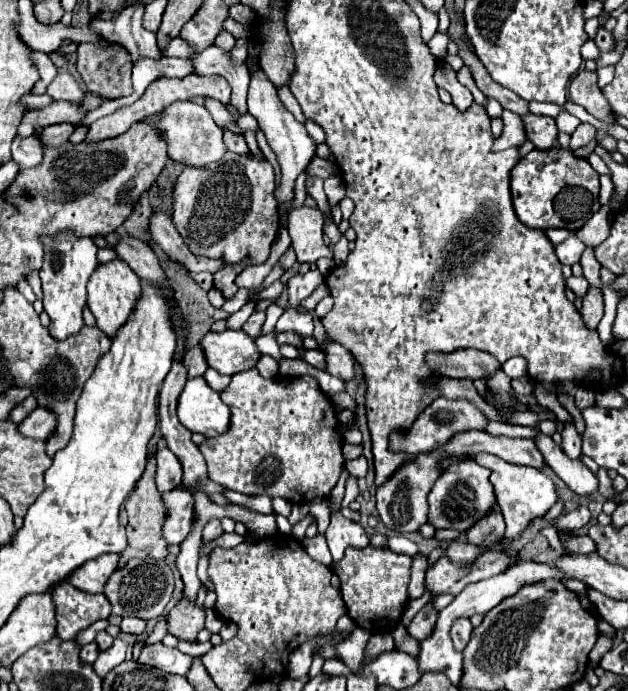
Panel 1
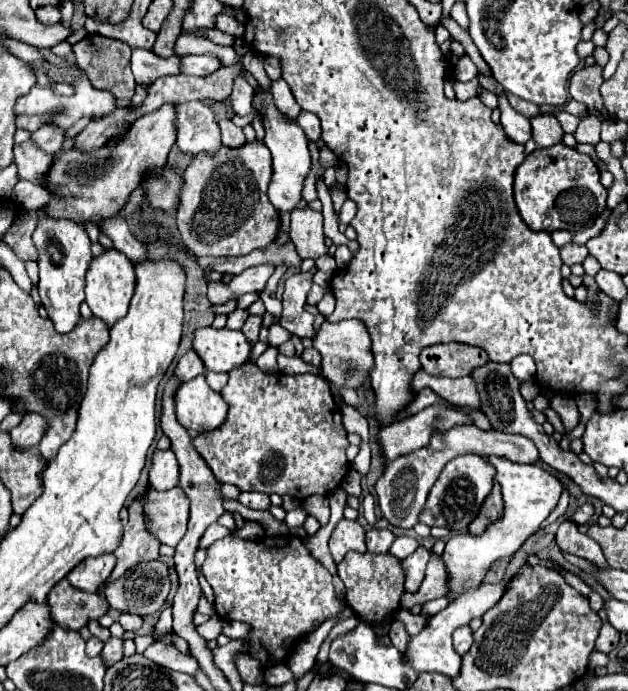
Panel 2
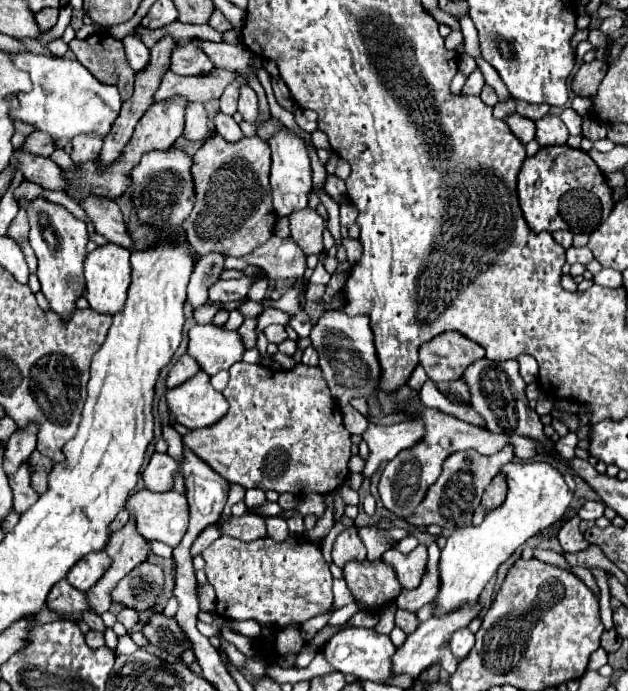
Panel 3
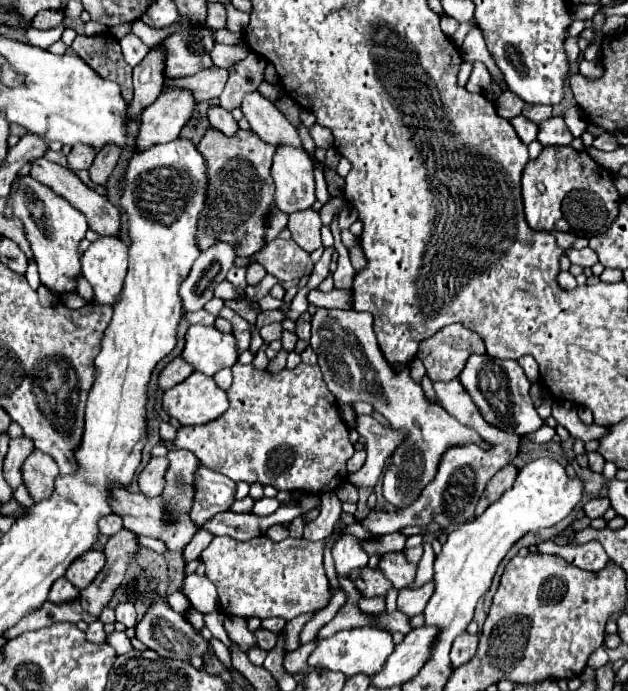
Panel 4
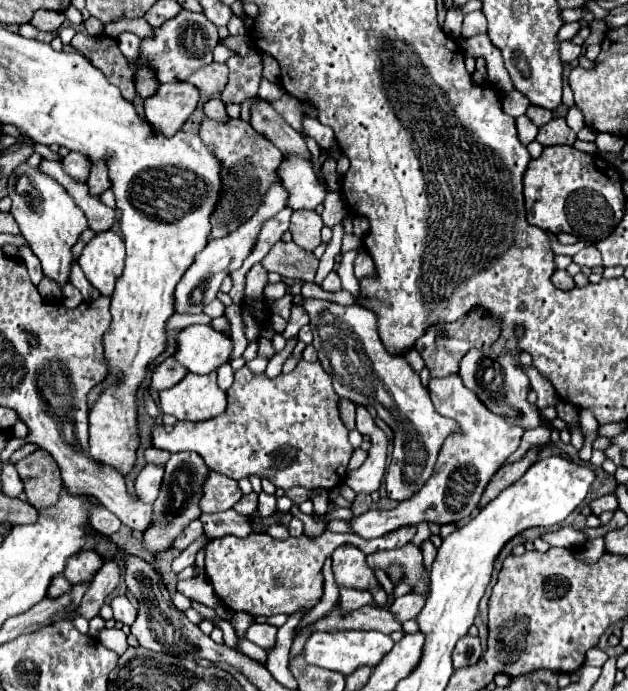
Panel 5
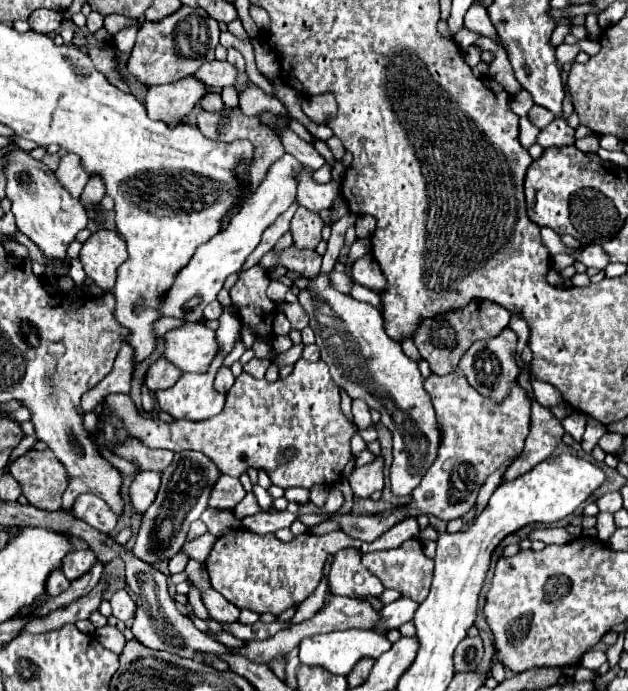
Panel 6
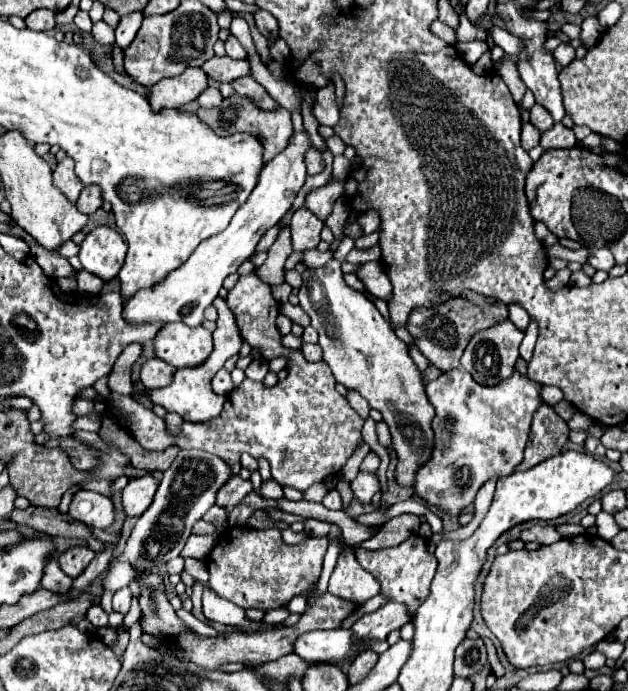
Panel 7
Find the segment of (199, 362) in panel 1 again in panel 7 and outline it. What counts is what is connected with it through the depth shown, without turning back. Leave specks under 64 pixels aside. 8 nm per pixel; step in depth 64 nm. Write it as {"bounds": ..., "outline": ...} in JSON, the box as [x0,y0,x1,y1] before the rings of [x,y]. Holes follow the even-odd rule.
{"bounds":[140,358,176,390],"outline":[[[152,358],[148,360],[144,366],[142,366],[142,372],[140,372],[140,380],[142,384],[148,388],[148,390],[156,390],[156,388],[164,388],[172,382],[172,376],[174,376],[176,368],[166,364],[164,360],[160,358]]]}

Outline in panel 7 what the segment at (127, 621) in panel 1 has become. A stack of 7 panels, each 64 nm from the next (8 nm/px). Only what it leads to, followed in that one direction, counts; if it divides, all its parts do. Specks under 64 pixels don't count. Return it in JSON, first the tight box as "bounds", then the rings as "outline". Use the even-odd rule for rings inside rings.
{"bounds":[112,588,132,614],"outline":[[[120,588],[114,598],[112,598],[112,606],[114,606],[114,612],[120,612],[120,614],[128,614],[130,610],[130,602],[132,602],[132,592],[128,588]]]}

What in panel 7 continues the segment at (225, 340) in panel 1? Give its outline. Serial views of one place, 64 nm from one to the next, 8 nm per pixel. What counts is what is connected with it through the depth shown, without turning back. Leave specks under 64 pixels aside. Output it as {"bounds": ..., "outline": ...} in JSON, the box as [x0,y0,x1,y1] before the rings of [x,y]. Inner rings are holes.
{"bounds":[156,324,214,368],"outline":[[[166,324],[156,340],[156,356],[174,368],[194,368],[206,362],[214,344],[212,332],[204,326],[190,328],[186,324]]]}

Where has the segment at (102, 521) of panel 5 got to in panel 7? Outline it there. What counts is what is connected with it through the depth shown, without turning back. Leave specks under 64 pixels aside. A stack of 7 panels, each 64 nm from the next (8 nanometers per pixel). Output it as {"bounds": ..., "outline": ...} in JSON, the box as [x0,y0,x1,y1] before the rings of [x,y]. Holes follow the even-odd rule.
{"bounds":[70,492,114,528],"outline":[[[78,492],[70,504],[74,520],[80,520],[92,528],[108,528],[114,522],[114,506],[108,498],[96,492]]]}

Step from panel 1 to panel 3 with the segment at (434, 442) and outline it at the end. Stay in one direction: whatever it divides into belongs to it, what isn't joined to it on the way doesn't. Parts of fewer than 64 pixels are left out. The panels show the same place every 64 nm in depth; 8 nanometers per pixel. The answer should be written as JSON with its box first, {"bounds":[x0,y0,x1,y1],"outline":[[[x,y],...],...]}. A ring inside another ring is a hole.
{"bounds":[364,418,424,478],"outline":[[[420,418],[408,420],[394,426],[376,426],[370,424],[364,440],[370,446],[370,458],[364,466],[364,476],[370,478],[382,460],[392,460],[406,448],[416,446],[424,438],[424,422]]]}

